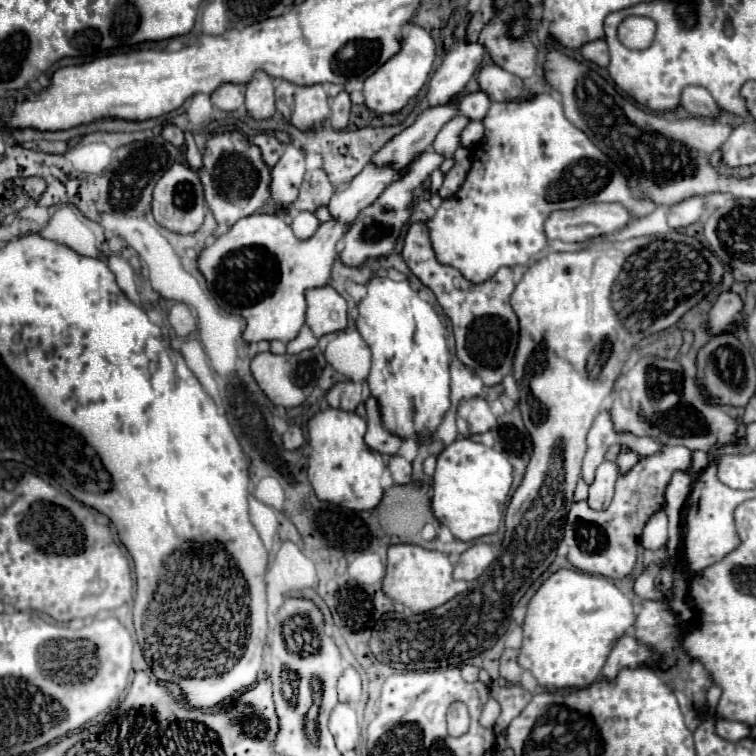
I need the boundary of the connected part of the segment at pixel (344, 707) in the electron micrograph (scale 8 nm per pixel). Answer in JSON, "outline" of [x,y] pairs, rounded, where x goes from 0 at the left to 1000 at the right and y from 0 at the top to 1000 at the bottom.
{"outline":[[[447,931],[437,944],[437,968],[450,995],[460,995],[471,989],[476,979],[474,942],[463,931]]]}

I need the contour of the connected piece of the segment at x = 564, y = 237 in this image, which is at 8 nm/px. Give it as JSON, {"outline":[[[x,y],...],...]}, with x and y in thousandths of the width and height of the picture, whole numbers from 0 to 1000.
{"outline":[[[817,267],[770,270],[757,278],[735,278],[720,294],[725,317],[772,320],[786,312],[804,312],[833,294],[833,280]]]}

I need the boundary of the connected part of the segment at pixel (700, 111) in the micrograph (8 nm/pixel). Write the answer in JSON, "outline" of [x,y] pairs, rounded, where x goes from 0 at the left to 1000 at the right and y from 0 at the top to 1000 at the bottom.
{"outline":[[[910,114],[902,122],[902,143],[907,143],[921,156],[952,159],[952,153],[955,153],[955,146],[950,143],[942,124],[926,114]]]}

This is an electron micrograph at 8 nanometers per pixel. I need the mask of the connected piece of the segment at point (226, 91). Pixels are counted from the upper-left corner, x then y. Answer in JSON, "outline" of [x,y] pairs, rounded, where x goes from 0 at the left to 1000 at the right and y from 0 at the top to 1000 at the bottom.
{"outline":[[[294,111],[286,122],[280,122],[278,130],[288,146],[310,148],[317,140],[323,140],[323,122],[325,122],[323,111]]]}

